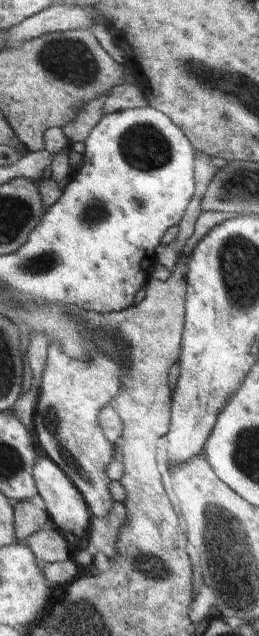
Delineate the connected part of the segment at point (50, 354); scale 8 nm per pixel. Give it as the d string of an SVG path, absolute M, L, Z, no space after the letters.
M88 339L83 344L84 359L75 359L68 356L60 343L49 342L47 346L47 363L42 373L38 402L34 411L35 441L42 443L46 448L47 456L52 459L62 472L72 481L72 484L84 497L90 514L94 517L107 517L112 505L119 502L119 497L110 492L111 478L106 474L106 467L114 459L113 444L105 437L98 422L98 413L102 407L112 404L116 397L124 395L121 392L121 366L115 363L104 351Z

